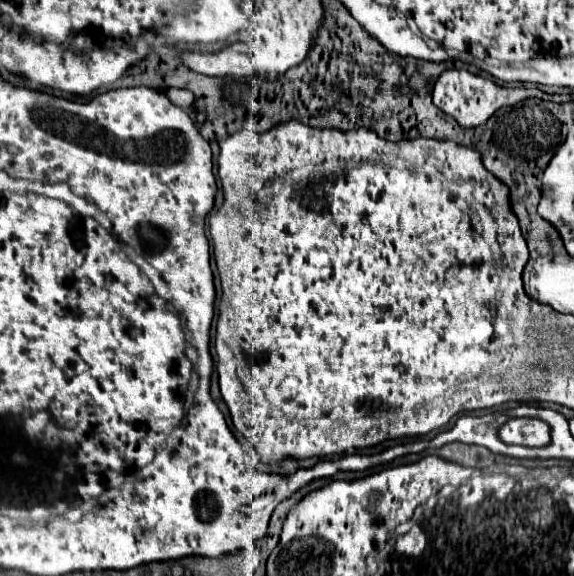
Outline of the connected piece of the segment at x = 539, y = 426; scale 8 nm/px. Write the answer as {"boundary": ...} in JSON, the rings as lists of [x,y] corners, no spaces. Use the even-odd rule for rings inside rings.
{"boundary":[[[510,419],[498,429],[498,437],[506,445],[546,447],[550,443],[550,427],[540,419]]]}

